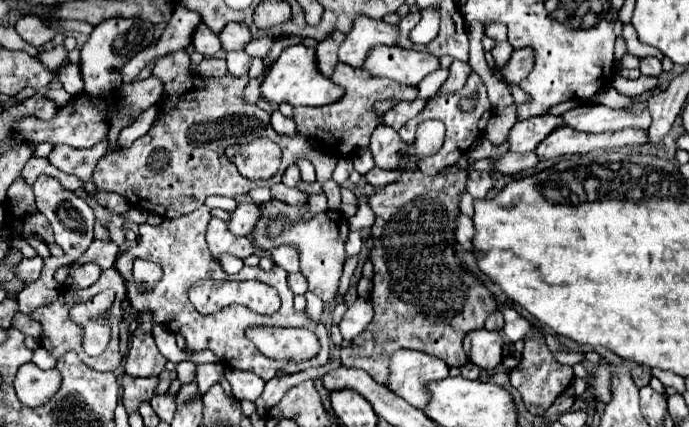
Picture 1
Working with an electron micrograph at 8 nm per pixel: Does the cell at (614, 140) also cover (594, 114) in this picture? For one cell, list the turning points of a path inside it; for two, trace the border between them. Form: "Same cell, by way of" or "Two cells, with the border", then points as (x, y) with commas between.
Two cells, with the border (562, 125), (582, 133), (589, 133), (590, 135), (615, 133), (629, 128), (647, 131)

